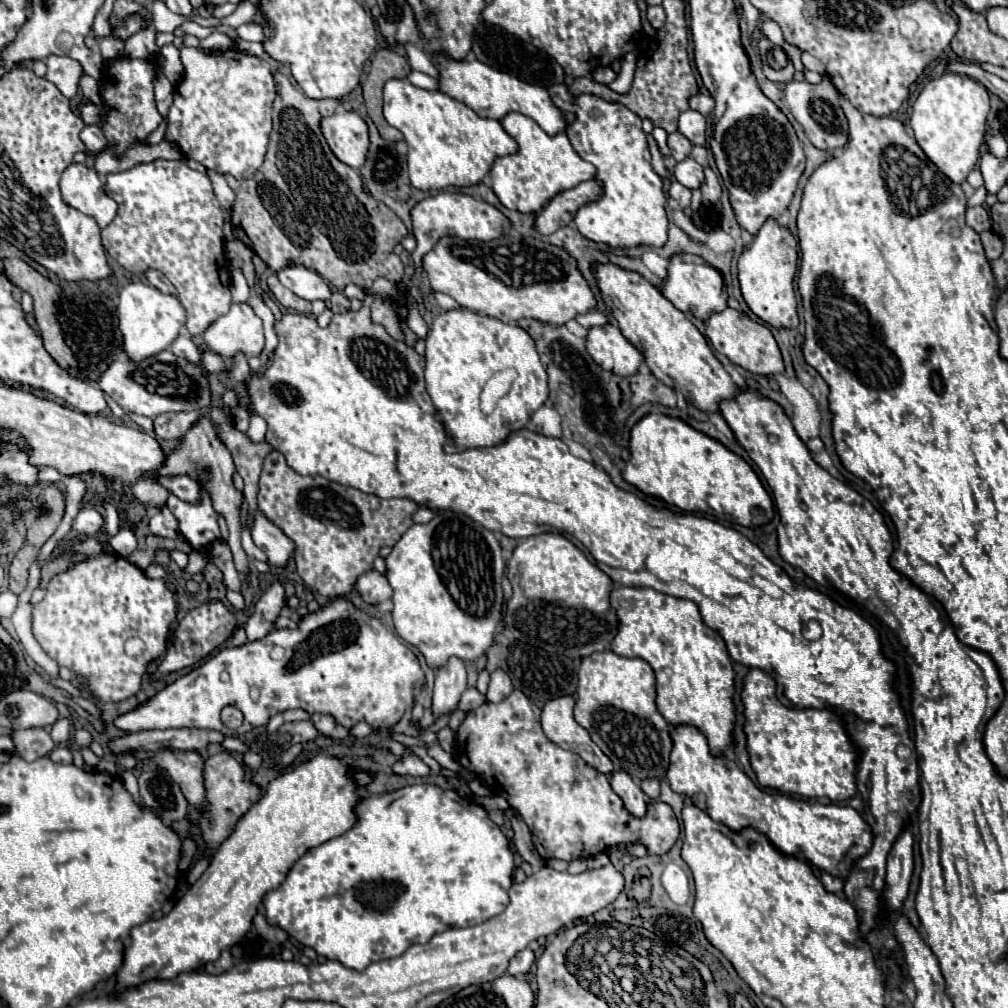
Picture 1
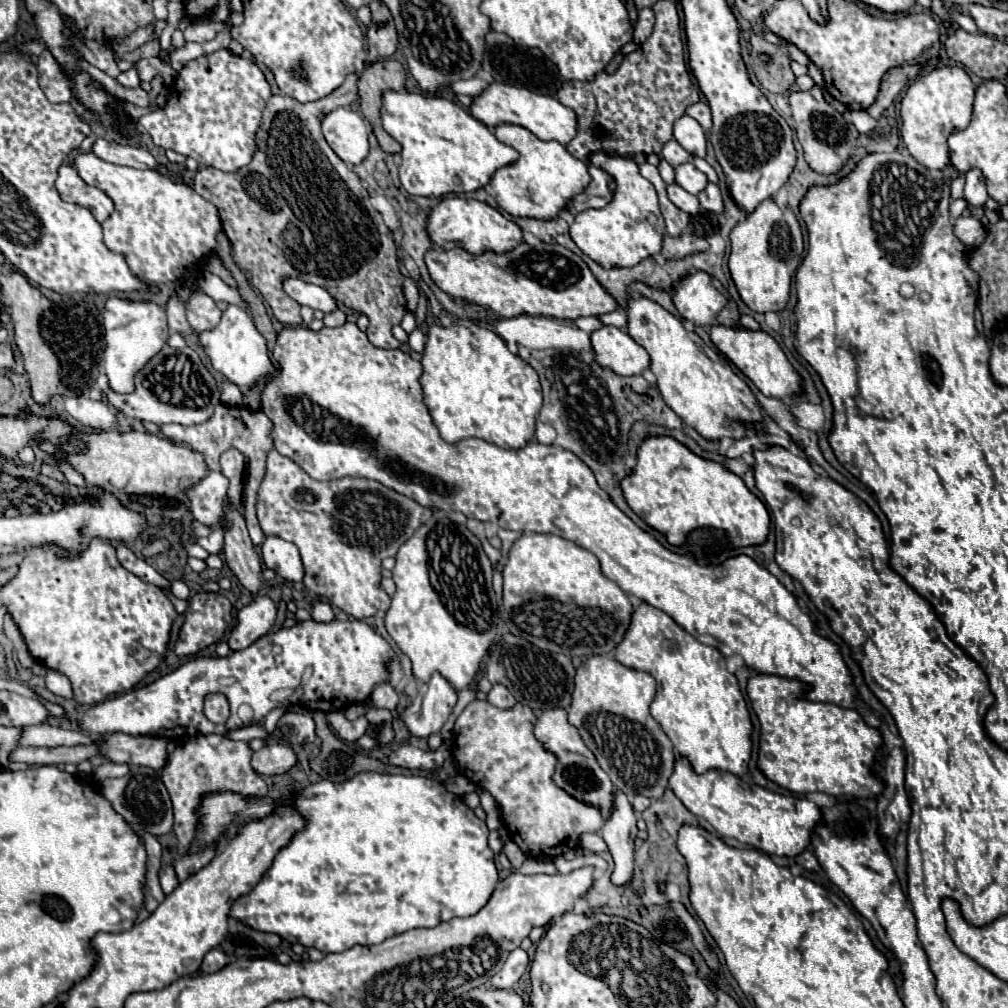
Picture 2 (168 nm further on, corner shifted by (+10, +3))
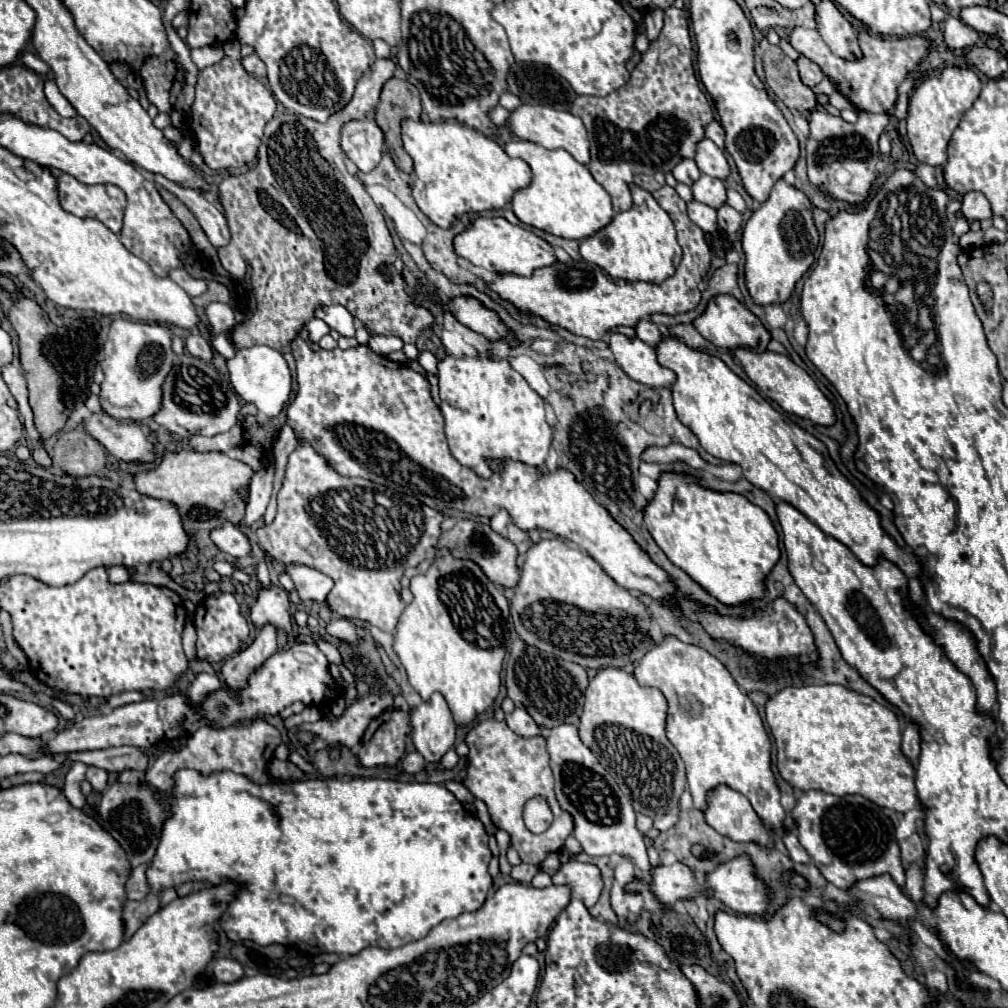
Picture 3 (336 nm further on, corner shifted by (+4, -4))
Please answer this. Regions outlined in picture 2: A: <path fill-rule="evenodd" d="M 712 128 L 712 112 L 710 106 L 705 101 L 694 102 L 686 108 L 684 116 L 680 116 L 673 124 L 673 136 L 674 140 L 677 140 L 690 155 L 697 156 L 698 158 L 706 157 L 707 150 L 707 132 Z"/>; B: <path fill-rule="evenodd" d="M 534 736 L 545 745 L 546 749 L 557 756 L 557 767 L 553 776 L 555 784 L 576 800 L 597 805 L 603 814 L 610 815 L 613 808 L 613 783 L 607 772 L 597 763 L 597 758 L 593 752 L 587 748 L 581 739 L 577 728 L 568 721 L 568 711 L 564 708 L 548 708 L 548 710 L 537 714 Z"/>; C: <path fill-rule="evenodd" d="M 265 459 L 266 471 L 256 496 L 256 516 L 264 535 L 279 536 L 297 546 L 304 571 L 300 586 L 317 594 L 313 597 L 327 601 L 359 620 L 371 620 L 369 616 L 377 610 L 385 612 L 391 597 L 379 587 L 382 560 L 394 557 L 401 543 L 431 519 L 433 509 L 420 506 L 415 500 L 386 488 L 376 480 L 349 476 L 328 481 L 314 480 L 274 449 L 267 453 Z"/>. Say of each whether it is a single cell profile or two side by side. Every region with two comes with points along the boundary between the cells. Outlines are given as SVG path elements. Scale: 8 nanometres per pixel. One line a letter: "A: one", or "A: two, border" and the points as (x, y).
A: two, border (686, 113), (697, 122), (706, 132)
B: one
C: one

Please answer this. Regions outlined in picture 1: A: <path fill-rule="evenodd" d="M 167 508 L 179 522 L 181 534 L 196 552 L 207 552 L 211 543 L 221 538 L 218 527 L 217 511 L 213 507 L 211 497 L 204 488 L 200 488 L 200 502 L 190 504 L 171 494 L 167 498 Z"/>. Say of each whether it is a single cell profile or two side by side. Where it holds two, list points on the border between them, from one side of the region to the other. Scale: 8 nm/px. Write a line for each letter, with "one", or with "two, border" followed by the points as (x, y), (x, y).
A: one

